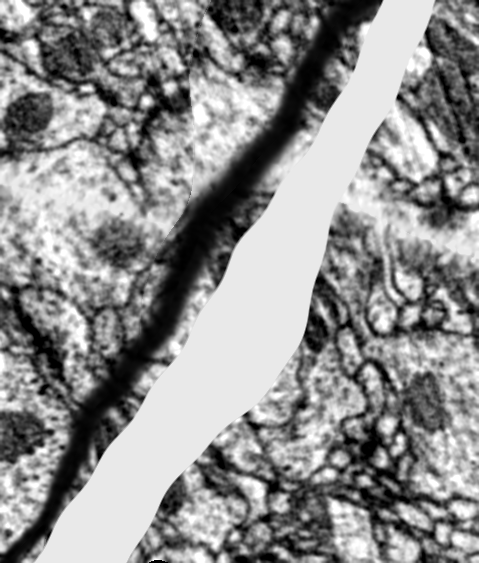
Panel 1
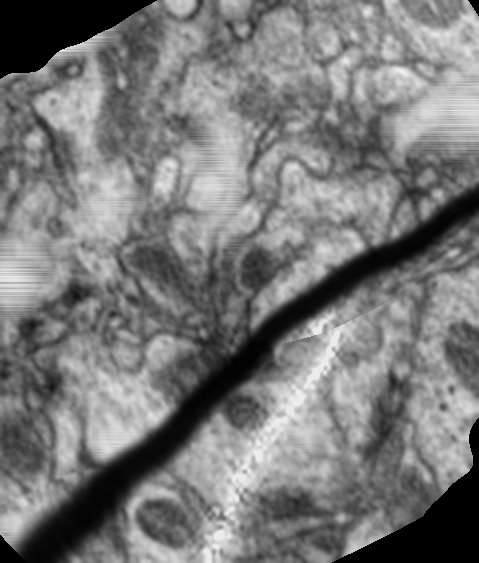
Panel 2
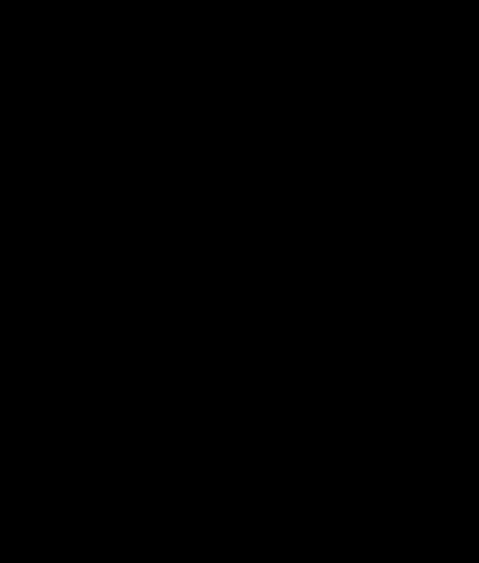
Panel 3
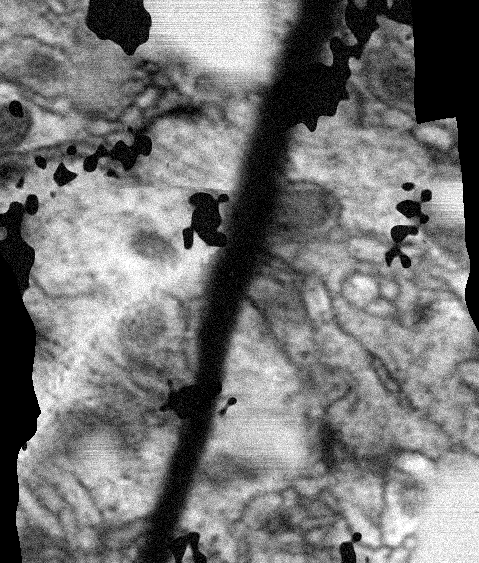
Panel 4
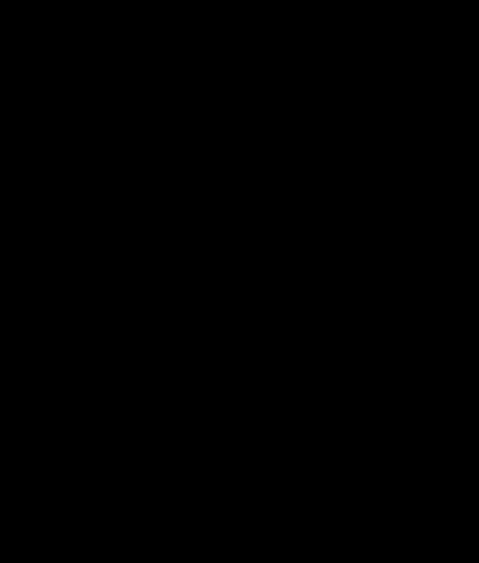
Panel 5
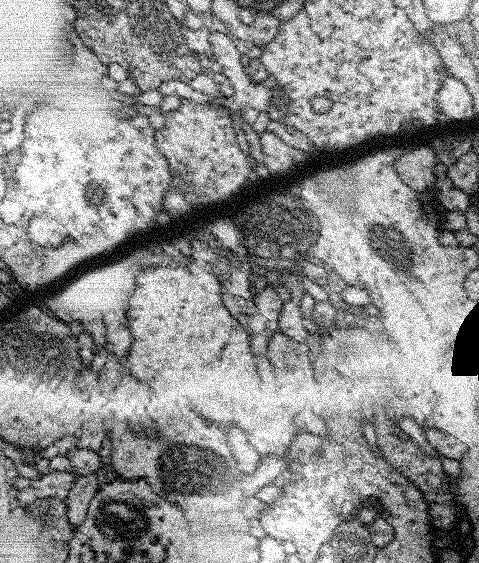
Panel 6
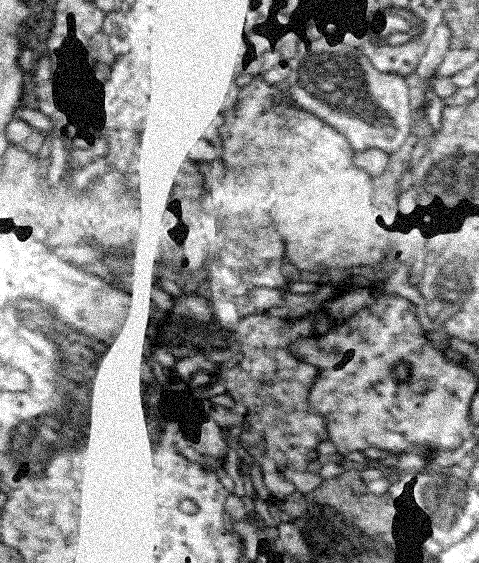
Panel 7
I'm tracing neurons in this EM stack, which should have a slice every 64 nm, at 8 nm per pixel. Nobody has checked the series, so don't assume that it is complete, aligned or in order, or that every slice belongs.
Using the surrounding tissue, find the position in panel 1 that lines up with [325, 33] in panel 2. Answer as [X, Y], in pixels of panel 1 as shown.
[468, 512]

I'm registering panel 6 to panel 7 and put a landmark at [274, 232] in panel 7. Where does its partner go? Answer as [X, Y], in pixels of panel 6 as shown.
[226, 304]

